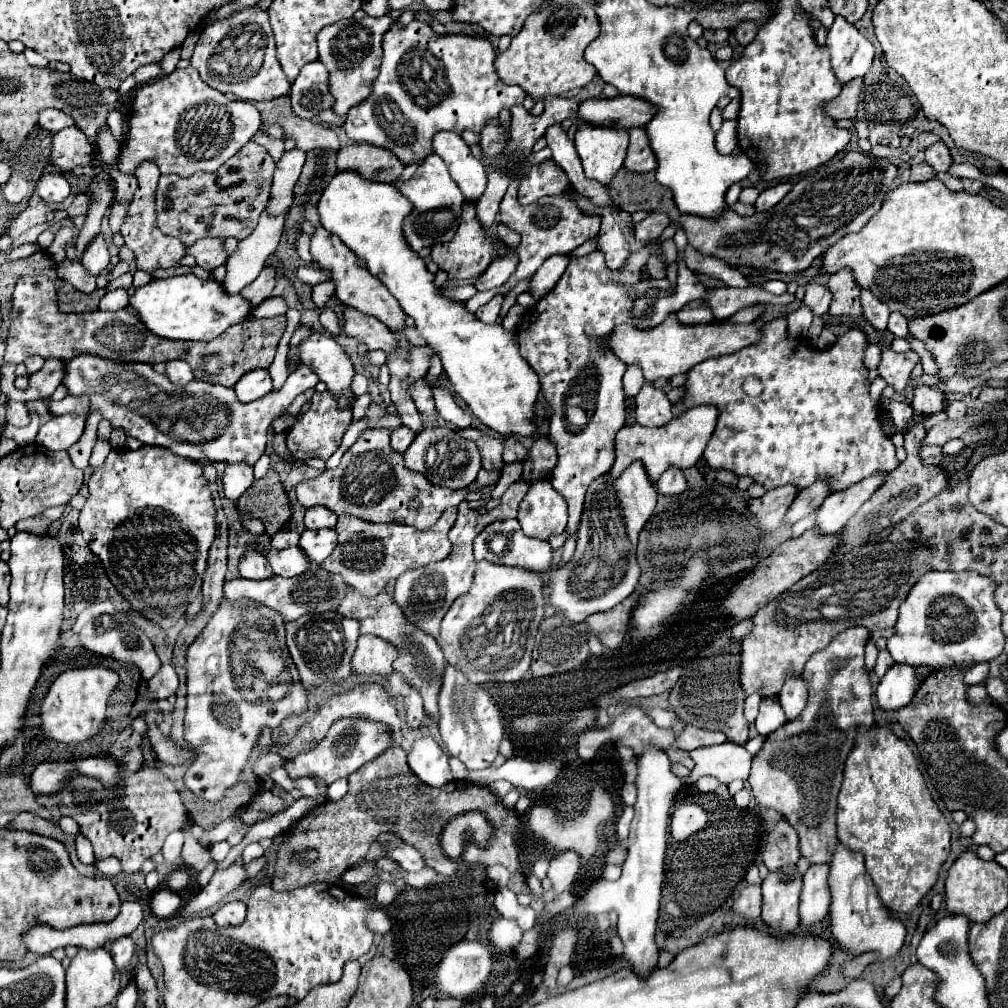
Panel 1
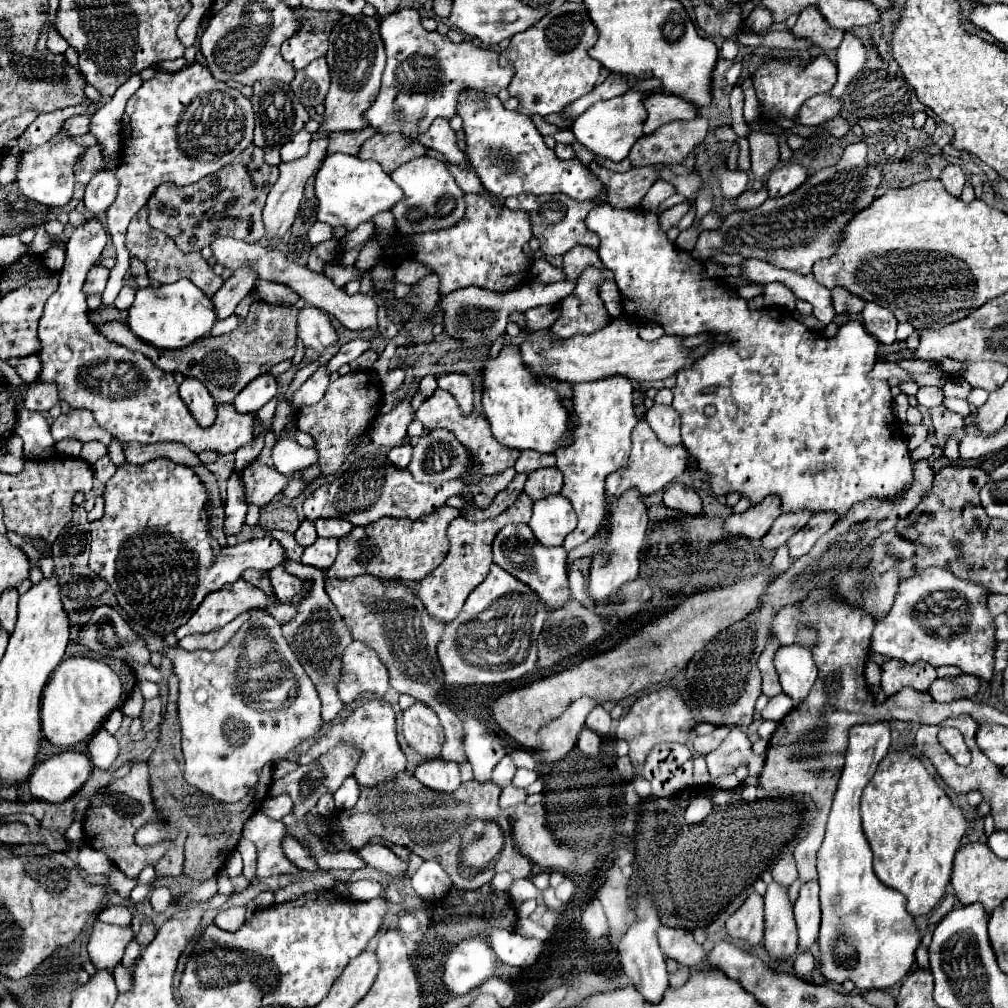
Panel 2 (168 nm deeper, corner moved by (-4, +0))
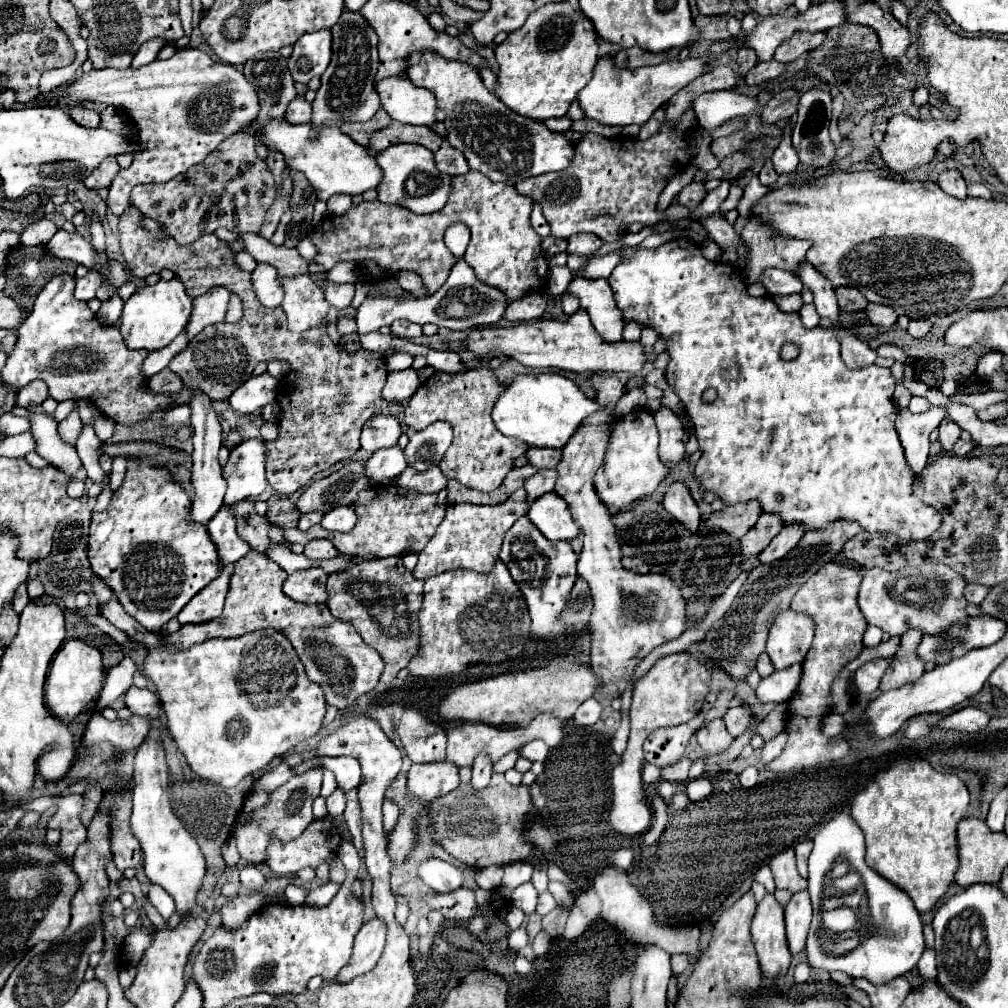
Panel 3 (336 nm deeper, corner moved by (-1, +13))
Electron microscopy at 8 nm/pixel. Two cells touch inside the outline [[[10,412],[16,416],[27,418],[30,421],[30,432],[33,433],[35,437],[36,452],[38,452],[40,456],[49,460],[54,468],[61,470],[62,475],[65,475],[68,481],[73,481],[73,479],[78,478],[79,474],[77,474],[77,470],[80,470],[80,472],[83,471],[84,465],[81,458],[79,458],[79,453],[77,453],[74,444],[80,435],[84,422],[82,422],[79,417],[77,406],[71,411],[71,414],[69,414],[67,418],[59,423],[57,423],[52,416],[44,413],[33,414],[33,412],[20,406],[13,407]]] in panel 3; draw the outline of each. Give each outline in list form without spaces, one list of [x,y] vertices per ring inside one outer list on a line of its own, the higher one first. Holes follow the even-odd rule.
[[[15,406],[12,414],[27,418],[30,421],[30,432],[36,441],[36,452],[49,460],[54,468],[61,470],[68,481],[78,478],[77,470],[83,471],[84,465],[75,445],[70,446],[59,438],[58,423],[47,414],[33,414],[28,409]]]
[[[76,406],[67,418],[58,423],[59,438],[66,444],[73,446],[80,435],[83,424],[84,422],[81,421],[78,414],[78,407]]]

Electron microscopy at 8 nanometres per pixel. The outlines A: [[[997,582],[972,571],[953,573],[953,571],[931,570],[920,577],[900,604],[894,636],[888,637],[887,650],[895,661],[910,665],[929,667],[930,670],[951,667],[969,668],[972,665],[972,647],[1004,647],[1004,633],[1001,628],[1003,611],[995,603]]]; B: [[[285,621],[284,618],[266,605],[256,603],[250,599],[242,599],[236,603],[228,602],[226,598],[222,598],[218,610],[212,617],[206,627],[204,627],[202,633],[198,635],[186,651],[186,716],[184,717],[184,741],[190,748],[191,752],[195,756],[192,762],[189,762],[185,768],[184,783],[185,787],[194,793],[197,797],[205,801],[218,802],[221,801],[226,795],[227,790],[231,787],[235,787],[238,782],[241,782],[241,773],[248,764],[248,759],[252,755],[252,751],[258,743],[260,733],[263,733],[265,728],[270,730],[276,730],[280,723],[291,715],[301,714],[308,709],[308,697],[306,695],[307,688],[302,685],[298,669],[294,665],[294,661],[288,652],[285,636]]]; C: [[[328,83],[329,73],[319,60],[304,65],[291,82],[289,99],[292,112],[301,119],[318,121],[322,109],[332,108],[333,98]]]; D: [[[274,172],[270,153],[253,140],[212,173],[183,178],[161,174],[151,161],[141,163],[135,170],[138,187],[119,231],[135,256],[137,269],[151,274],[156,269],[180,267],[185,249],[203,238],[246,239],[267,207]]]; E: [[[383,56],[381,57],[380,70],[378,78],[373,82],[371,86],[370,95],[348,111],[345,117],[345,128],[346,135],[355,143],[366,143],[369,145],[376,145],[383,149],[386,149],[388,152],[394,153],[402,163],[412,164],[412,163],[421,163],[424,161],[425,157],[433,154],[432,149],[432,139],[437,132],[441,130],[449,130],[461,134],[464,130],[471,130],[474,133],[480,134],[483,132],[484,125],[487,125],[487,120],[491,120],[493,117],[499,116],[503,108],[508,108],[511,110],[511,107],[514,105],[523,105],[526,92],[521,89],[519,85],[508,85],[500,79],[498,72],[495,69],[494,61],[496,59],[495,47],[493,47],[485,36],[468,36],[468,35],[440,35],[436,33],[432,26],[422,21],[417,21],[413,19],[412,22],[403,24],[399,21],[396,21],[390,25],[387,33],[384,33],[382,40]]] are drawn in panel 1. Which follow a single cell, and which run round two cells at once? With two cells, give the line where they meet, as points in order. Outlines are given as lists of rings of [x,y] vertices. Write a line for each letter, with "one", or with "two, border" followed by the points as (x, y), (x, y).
A: one
B: one
C: one
D: two, border (161, 174), (154, 193), (154, 224), (165, 234), (175, 236), (186, 247)
E: one

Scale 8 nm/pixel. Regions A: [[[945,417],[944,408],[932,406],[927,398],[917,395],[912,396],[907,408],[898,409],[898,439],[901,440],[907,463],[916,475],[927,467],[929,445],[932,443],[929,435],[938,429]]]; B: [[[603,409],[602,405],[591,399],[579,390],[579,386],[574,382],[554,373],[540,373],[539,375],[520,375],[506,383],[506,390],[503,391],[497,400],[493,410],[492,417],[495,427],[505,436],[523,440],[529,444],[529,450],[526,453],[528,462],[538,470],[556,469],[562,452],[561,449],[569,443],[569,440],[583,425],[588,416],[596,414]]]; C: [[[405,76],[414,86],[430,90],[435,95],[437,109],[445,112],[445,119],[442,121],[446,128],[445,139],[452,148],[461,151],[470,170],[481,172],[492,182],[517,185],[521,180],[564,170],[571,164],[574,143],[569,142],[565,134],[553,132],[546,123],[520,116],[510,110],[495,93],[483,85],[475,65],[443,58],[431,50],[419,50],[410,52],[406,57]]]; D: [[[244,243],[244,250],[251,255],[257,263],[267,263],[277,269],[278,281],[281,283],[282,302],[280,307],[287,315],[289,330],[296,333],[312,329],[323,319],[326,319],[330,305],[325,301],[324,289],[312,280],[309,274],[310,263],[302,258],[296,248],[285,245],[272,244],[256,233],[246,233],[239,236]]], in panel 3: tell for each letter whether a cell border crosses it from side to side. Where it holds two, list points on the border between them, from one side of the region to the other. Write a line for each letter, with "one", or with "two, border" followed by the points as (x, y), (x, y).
A: two, border (932, 407), (921, 412), (913, 412), (907, 408)
B: two, border (530, 447), (545, 447), (560, 449)
C: one
D: two, border (308, 274), (306, 272), (298, 272), (292, 276), (279, 276)

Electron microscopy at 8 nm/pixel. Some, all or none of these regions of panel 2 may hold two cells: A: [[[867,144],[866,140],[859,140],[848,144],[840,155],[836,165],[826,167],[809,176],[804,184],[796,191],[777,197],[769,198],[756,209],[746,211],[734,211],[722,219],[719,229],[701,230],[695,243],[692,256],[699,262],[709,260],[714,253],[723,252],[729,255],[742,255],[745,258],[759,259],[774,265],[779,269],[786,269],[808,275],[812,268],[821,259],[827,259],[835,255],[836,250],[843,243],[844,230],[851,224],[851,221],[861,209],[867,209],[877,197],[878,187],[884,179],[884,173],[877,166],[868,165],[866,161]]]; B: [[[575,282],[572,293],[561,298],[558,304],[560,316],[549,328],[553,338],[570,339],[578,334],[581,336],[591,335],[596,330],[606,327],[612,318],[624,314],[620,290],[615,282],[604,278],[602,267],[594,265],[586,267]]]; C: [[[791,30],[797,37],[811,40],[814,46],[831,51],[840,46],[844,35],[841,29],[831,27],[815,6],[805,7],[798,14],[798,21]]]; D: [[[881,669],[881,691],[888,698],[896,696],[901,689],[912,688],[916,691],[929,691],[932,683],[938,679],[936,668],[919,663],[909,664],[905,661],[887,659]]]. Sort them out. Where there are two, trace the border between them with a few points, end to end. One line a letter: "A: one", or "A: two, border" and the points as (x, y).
A: one
B: two, border (605, 279), (601, 285), (599, 296), (603, 300), (605, 309), (613, 317)
C: one
D: one

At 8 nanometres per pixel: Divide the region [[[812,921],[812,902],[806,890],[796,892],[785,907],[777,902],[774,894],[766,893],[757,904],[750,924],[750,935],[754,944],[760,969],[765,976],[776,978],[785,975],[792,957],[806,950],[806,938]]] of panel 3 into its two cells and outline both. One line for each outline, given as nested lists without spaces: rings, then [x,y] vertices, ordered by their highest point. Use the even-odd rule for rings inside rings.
[[[806,890],[796,892],[784,907],[786,939],[792,957],[806,950],[806,938],[812,921],[812,902]]]
[[[766,893],[757,904],[750,935],[762,973],[769,978],[787,974],[792,954],[786,939],[784,907],[777,902],[774,894]]]

